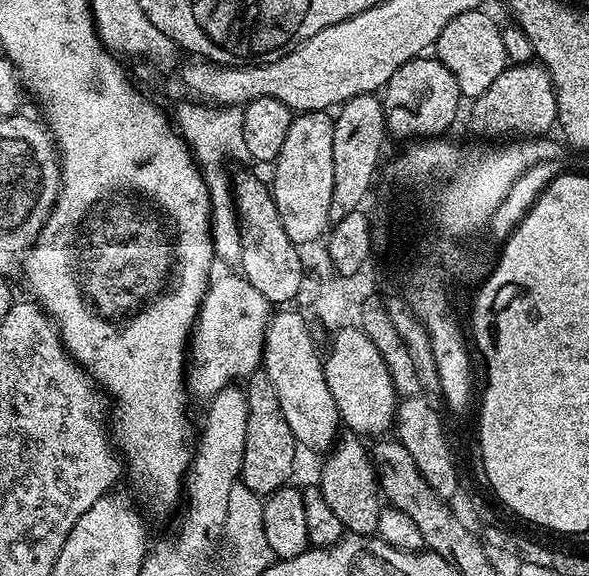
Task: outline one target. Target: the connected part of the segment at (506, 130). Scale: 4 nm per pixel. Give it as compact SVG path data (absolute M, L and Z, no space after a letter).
M540 62L515 63L506 66L495 81L491 81L491 89L487 93L478 95L472 100L473 112L469 115L469 127L477 135L486 135L486 140L497 141L500 135L505 137L541 137L546 134L549 126L557 123L557 94L553 91L553 82L548 71L541 66Z

